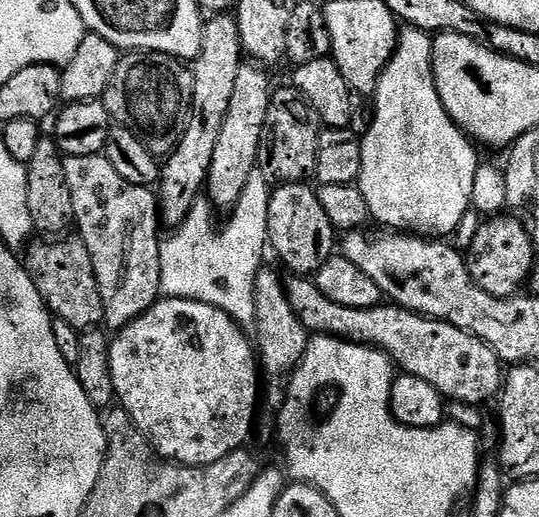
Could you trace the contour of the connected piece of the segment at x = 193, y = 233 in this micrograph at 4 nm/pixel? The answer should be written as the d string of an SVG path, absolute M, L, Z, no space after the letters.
M257 169L250 173L250 181L246 181L246 189L242 189L242 197L238 197L238 203L236 207L232 208L230 214L227 216L228 219L224 223L224 227L219 227L216 224L216 218L218 218L217 212L214 210L211 203L208 202L207 198L201 197L197 199L196 203L181 223L174 228L171 228L161 238L160 241L160 289L161 292L167 298L170 299L193 299L199 303L205 303L206 305L214 305L218 309L222 309L231 319L240 324L241 327L248 329L253 326L256 322L256 314L254 313L254 288L252 288L252 281L255 279L257 273L262 269L262 263L260 258L264 255L264 247L266 251L266 244L269 242L268 237L268 210L270 209L270 197L272 196L272 187L270 186L270 180L263 171Z

